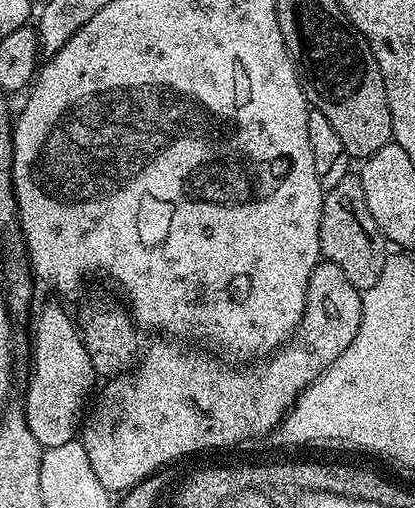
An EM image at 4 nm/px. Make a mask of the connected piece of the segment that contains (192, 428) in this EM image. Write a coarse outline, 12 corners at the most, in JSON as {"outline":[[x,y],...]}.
{"outline":[[311,273],[262,365],[146,347],[82,421],[97,480],[274,431],[353,343],[361,291]]}

